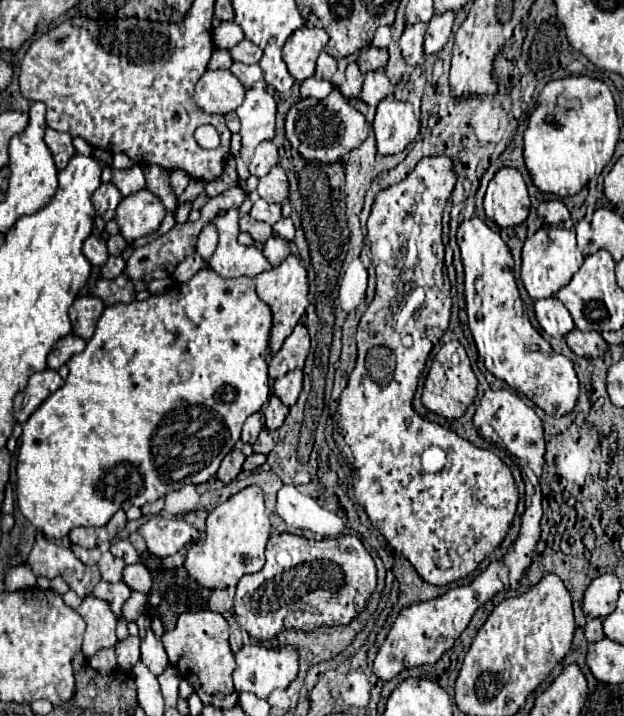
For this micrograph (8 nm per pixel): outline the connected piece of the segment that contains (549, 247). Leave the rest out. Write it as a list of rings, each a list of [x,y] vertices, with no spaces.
[[[541,228],[531,238],[525,240],[523,246],[523,266],[521,266],[521,280],[525,284],[527,294],[533,300],[551,298],[555,296],[563,286],[571,282],[571,278],[577,274],[577,270],[583,264],[583,254],[577,248],[575,232],[565,228]]]

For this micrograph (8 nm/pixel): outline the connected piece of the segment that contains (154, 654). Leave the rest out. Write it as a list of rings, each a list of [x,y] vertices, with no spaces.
[[[147,632],[145,640],[141,644],[141,660],[151,670],[151,674],[155,674],[155,676],[163,674],[163,670],[169,666],[167,652],[165,652],[161,640],[155,638],[153,632]]]

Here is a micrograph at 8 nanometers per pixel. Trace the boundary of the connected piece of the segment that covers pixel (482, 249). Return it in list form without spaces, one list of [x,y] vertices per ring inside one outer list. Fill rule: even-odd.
[[[477,216],[459,226],[457,244],[465,266],[469,328],[485,368],[517,392],[523,392],[549,416],[561,418],[569,414],[579,398],[579,380],[573,362],[563,354],[557,354],[523,312],[523,302],[513,276],[513,256],[507,244]]]

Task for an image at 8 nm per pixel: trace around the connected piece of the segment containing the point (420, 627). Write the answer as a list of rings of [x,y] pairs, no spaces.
[[[497,562],[489,564],[487,570],[479,574],[469,586],[457,586],[435,600],[427,600],[403,608],[373,662],[373,672],[381,680],[391,680],[401,670],[423,666],[423,664],[435,664],[443,656],[443,652],[447,652],[461,636],[461,632],[467,628],[475,610],[487,600],[491,600],[497,592],[505,590],[505,584],[499,578],[499,570],[501,568],[497,566]]]

